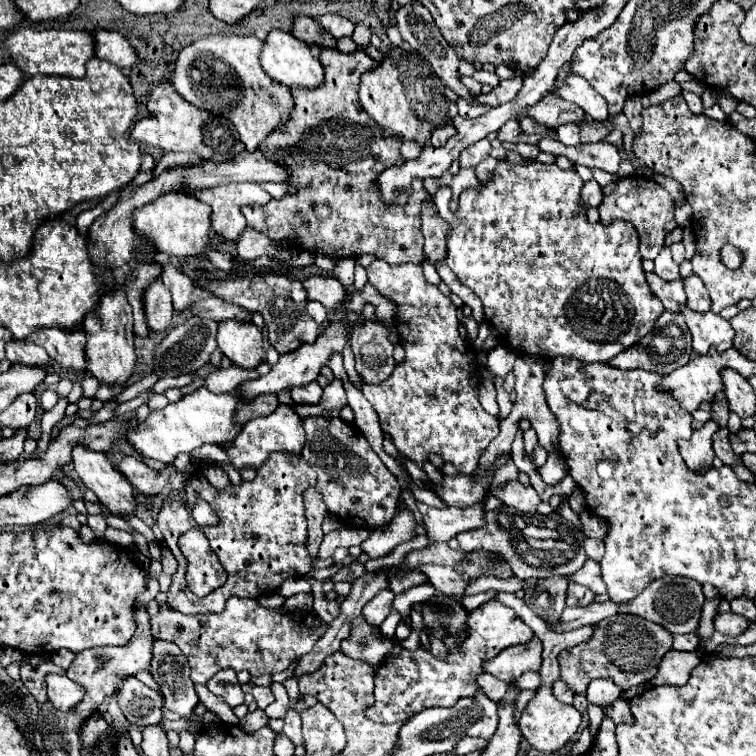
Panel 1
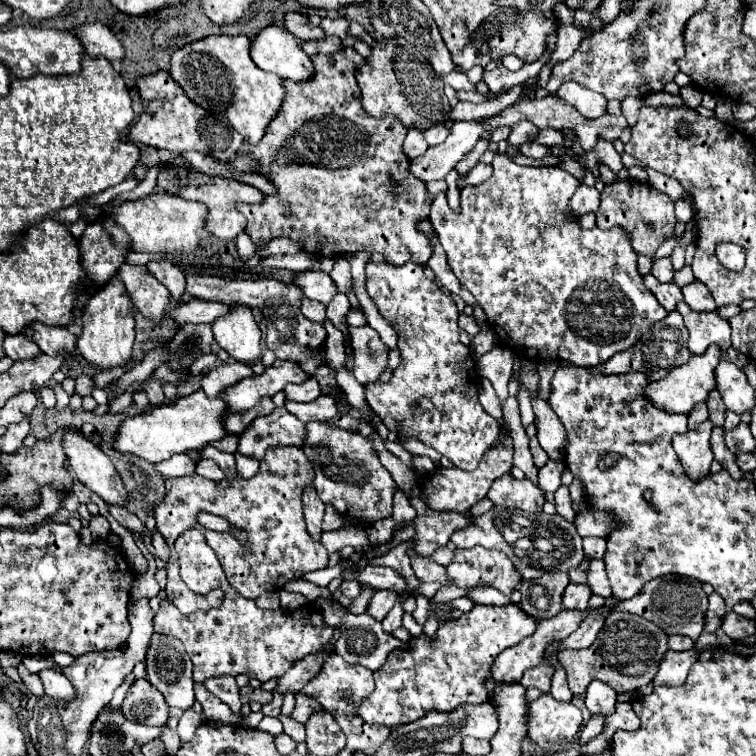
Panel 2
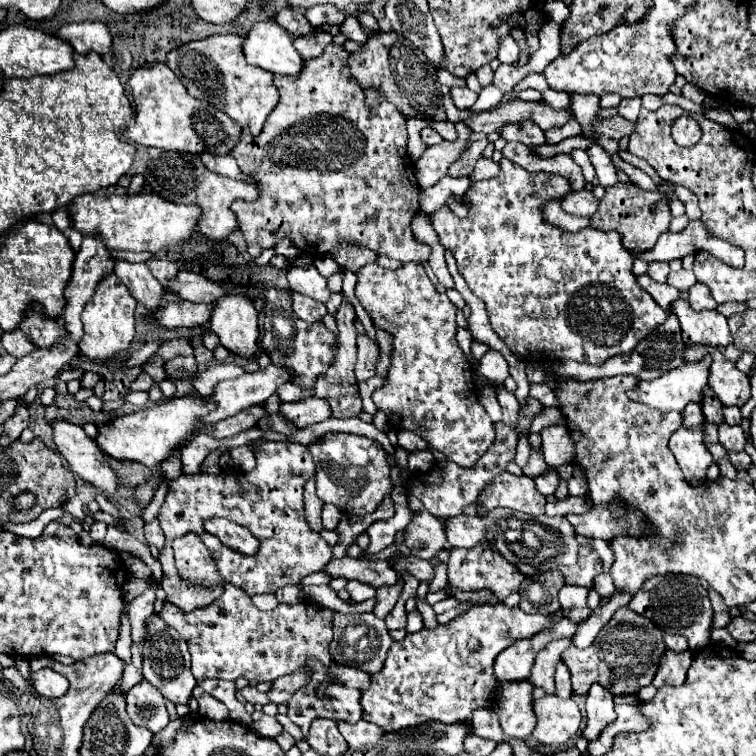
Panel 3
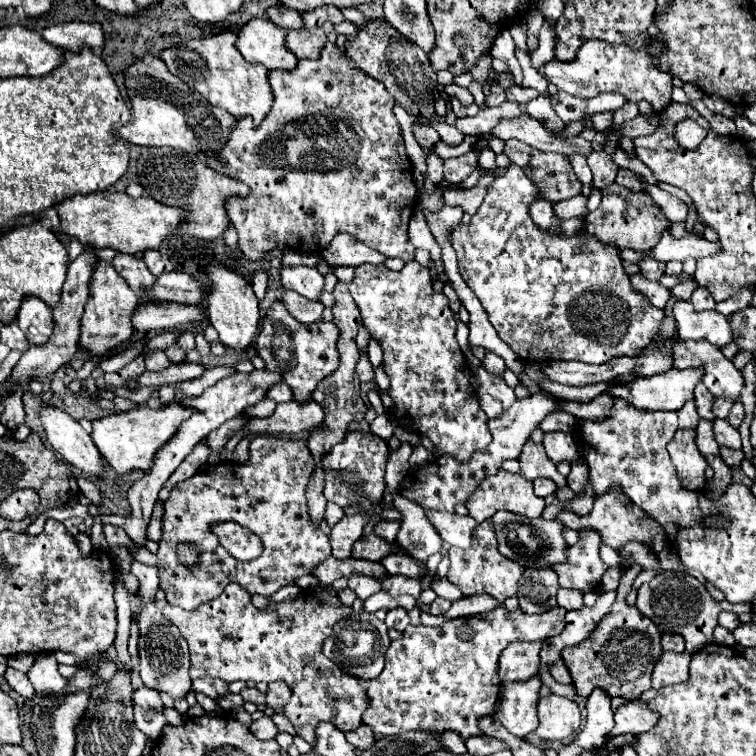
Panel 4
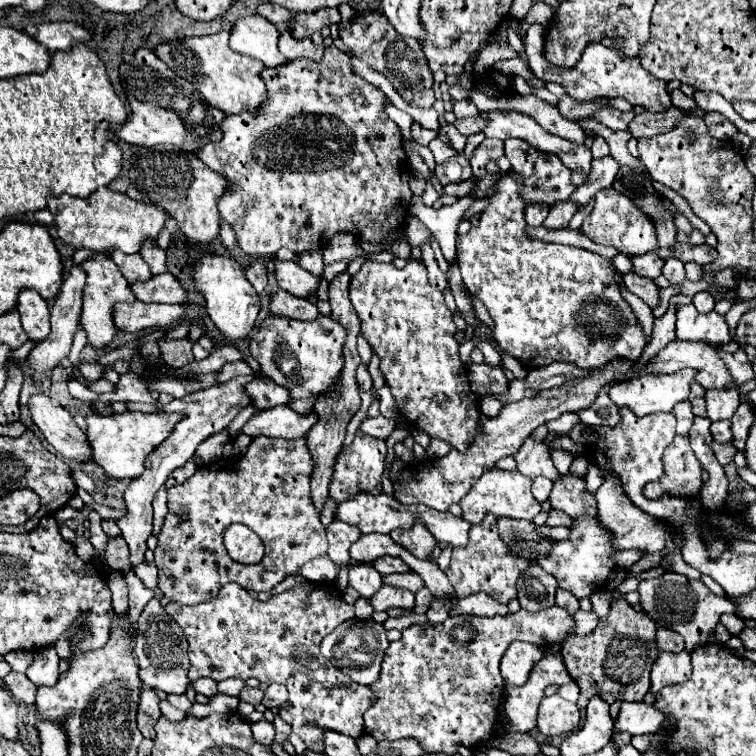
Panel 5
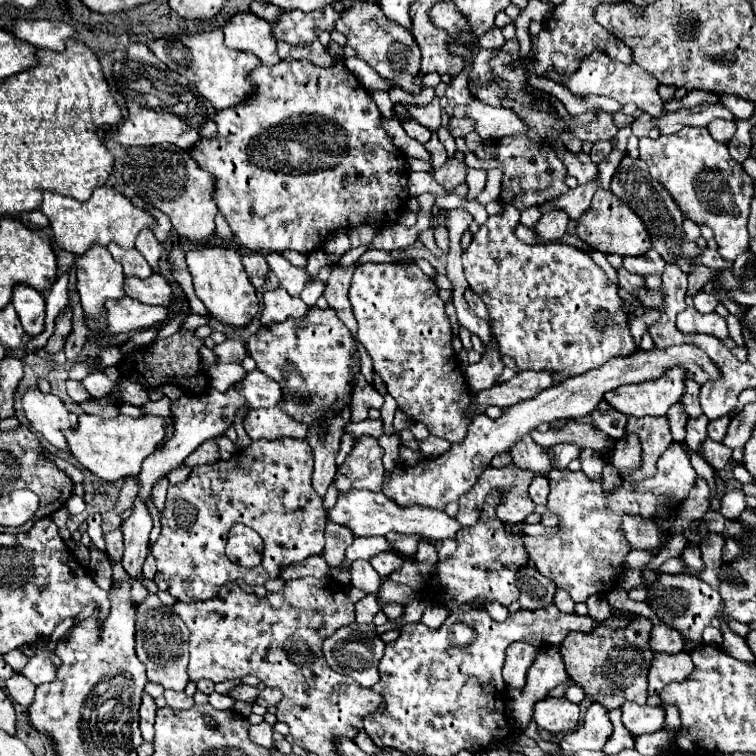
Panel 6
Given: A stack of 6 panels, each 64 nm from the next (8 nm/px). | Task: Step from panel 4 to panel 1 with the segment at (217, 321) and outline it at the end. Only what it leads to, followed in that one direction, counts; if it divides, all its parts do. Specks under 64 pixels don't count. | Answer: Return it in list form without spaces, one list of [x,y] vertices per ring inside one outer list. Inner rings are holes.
[[[236,320],[220,322],[218,348],[234,366],[246,370],[258,368],[264,360],[262,334],[254,324],[242,324]]]

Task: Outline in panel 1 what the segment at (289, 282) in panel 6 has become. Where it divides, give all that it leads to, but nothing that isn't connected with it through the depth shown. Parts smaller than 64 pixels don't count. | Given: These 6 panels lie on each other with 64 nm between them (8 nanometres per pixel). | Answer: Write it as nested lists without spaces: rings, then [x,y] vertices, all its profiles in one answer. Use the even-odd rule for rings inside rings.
[[[310,276],[304,280],[304,288],[308,292],[308,300],[320,302],[326,310],[336,310],[346,300],[346,288],[330,276]]]

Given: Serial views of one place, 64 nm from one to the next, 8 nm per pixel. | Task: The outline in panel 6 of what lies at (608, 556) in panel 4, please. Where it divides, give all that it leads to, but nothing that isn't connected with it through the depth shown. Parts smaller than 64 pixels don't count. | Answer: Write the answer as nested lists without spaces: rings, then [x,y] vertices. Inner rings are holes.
[[[630,550],[630,554],[624,558],[628,562],[628,568],[640,568],[650,560],[650,552],[646,550]]]

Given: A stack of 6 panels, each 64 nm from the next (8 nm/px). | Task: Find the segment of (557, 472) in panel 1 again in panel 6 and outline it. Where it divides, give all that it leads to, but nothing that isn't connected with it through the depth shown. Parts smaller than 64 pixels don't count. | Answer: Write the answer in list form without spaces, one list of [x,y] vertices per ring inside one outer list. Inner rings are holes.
[[[536,476],[530,484],[530,498],[538,504],[538,506],[544,506],[546,504],[546,498],[548,498],[548,492],[550,492],[550,484],[544,476]]]

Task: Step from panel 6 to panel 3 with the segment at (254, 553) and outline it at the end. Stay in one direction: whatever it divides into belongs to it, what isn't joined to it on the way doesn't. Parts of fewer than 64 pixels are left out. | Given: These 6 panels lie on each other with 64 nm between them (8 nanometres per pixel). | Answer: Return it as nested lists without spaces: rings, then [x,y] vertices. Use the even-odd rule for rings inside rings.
[[[210,518],[204,522],[206,532],[218,536],[220,540],[224,540],[224,544],[228,544],[230,548],[252,556],[258,550],[258,540],[240,524],[234,524],[226,518]]]

